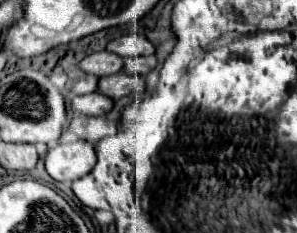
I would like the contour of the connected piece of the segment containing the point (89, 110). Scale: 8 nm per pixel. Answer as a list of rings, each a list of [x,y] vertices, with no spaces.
[[[95,91],[95,93],[89,93],[89,95],[73,97],[71,107],[77,113],[83,113],[83,115],[105,115],[107,111],[111,111],[113,101],[109,97],[105,97],[105,95]]]

